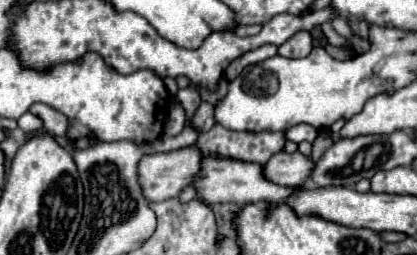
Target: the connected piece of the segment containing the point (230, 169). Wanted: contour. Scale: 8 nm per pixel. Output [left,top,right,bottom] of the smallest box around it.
[192,156,294,204]

